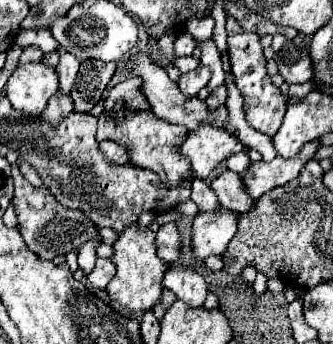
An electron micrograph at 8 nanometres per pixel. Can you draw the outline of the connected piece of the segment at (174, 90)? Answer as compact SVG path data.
M143 53L135 55L129 61L127 69L135 71L143 79L143 93L147 95L147 99L151 103L151 111L157 113L157 117L161 117L163 121L169 121L173 125L185 125L189 131L191 129L199 129L199 125L213 125L217 129L225 129L225 131L229 131L229 133L235 135L235 129L229 125L229 111L227 111L225 105L217 107L215 111L209 111L207 103L201 101L197 95L185 97L185 93L181 93L179 85L167 77L165 69L159 67L159 65L155 65L155 63L151 63L151 59L147 55L143 55Z

